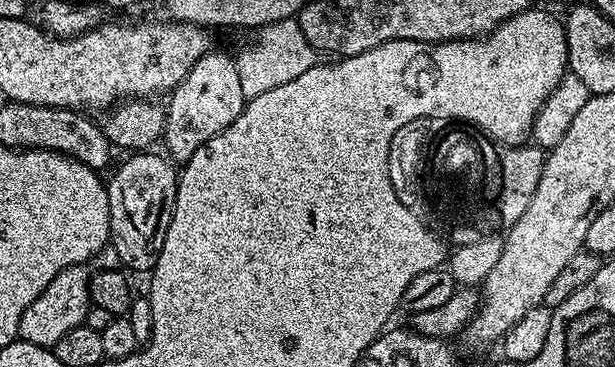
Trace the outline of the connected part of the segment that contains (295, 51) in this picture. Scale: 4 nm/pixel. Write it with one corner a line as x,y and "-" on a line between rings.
296,18
284,19
269,23
256,32
257,40
239,57
243,93
246,100
260,97
279,85
287,85
287,81
295,81
295,77
307,73
307,69
316,67
319,62
317,48
303,37
303,29

